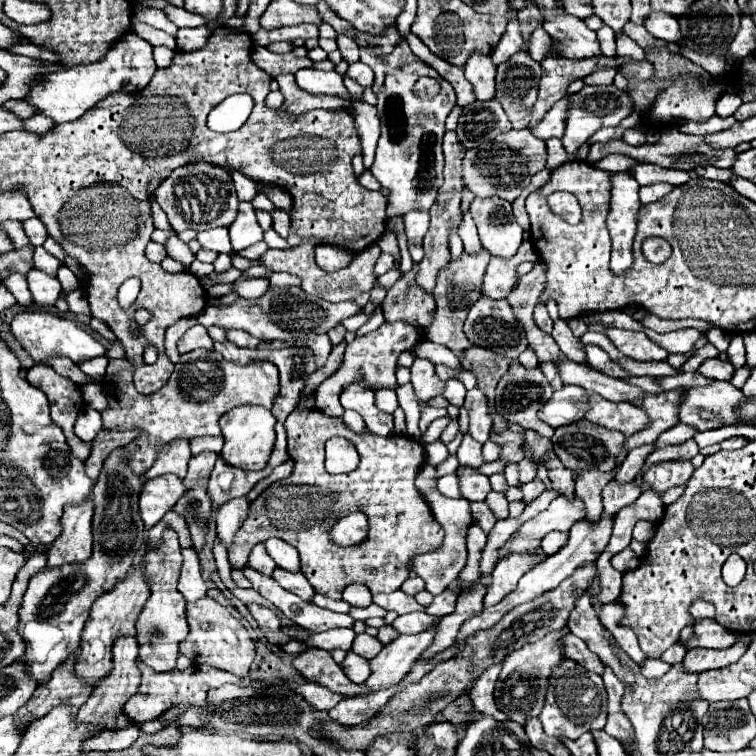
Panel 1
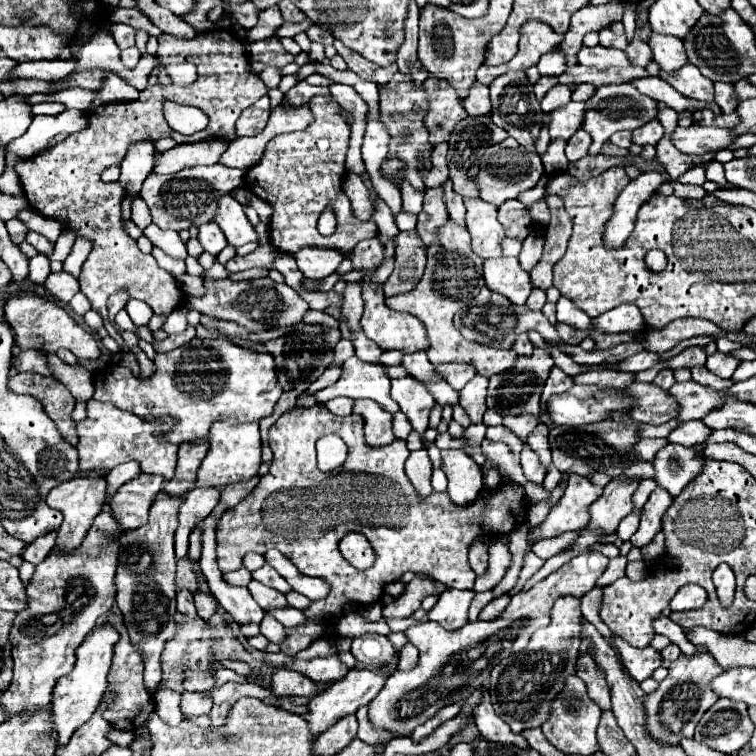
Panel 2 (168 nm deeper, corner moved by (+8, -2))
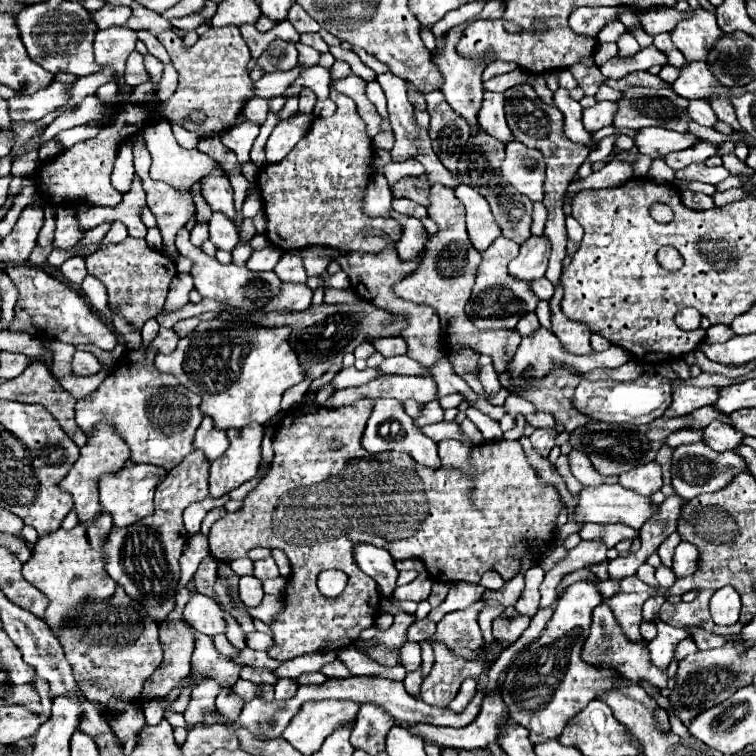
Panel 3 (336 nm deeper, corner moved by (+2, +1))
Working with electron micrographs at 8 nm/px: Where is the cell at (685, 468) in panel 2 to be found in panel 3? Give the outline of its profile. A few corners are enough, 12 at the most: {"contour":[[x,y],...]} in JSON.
{"contour":[[703,442],[673,450],[671,484],[683,500],[717,492],[747,470],[735,452]]}

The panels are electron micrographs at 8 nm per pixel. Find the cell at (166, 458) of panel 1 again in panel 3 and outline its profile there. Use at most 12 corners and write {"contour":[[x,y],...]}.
{"contour":[[161,328],[77,400],[85,436],[105,420],[131,462],[167,472],[193,452],[199,396],[153,366]]}

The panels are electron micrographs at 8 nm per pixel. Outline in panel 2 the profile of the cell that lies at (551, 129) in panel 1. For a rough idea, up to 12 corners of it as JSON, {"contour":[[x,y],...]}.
{"contour":[[585,103],[551,113],[551,139],[571,139],[585,119]]}

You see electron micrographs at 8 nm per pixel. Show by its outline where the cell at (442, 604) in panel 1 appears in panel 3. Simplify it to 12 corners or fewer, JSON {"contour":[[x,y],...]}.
{"contour":[[485,600],[445,614],[435,636],[457,656],[475,656]]}

